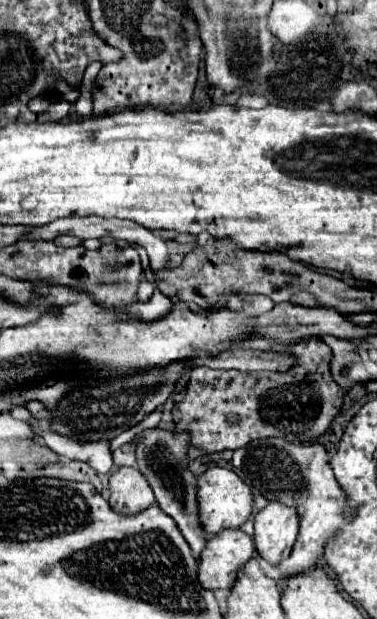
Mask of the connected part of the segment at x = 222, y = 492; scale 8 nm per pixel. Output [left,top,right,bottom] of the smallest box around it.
[197,467,253,535]

